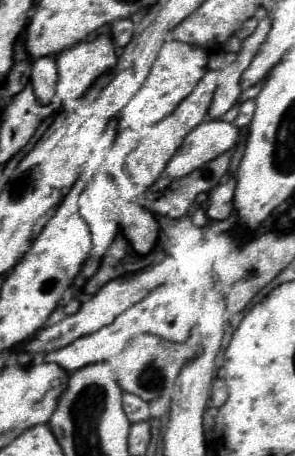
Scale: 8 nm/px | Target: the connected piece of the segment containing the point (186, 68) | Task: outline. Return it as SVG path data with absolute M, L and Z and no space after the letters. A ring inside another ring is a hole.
M181 41L163 43L163 47L151 67L147 81L135 93L135 97L123 107L123 111L119 115L121 125L131 127L131 129L139 129L143 125L159 123L163 117L173 113L173 109L195 89L199 79L205 75L205 69L207 69L207 53L203 49L199 49L195 45L181 43Z

